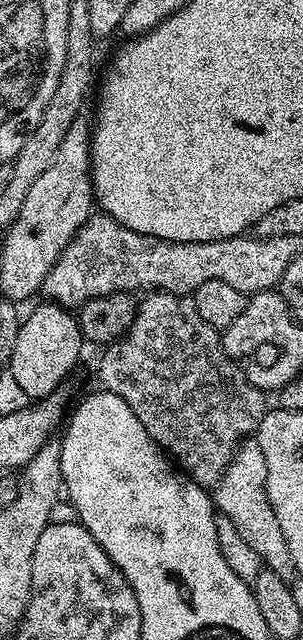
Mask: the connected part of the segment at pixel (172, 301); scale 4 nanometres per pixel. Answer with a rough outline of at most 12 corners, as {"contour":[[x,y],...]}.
{"contour":[[149,292],[100,385],[212,488],[266,395],[192,297]]}

